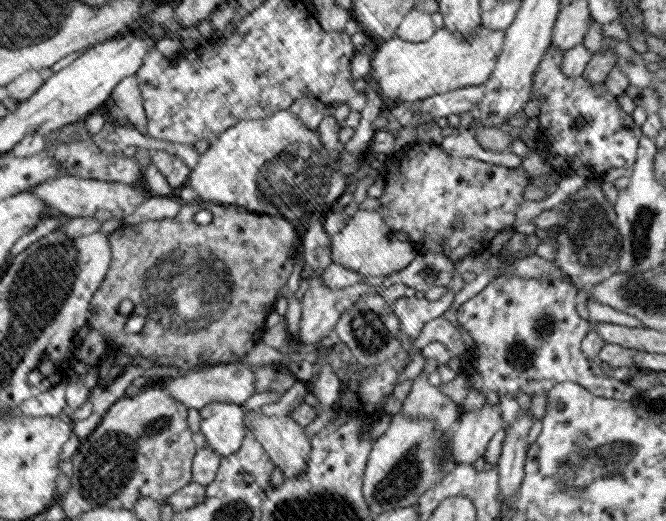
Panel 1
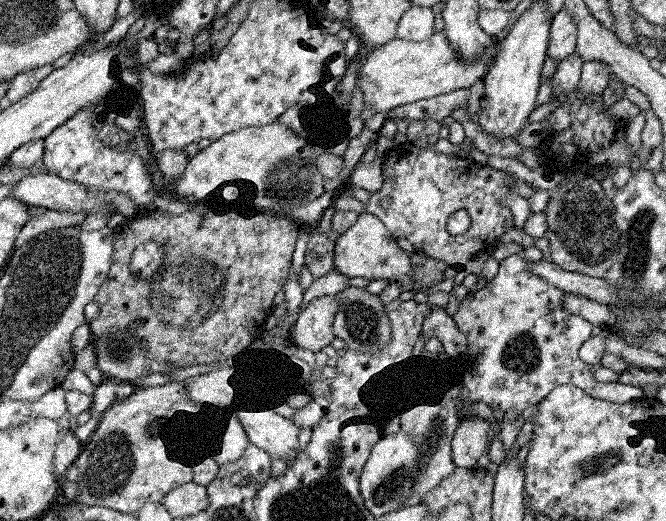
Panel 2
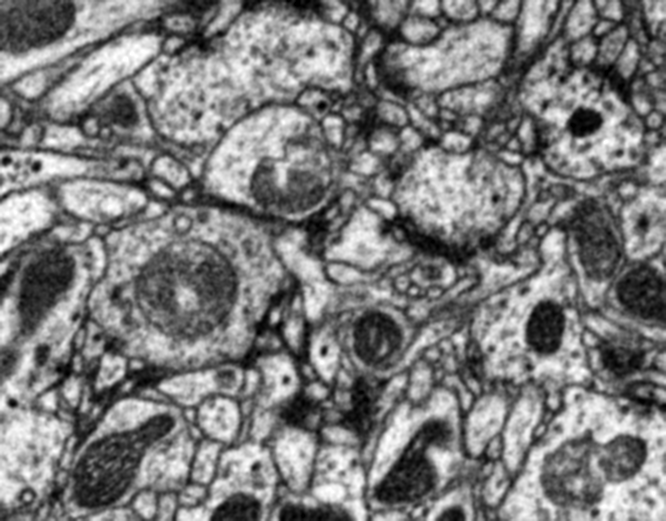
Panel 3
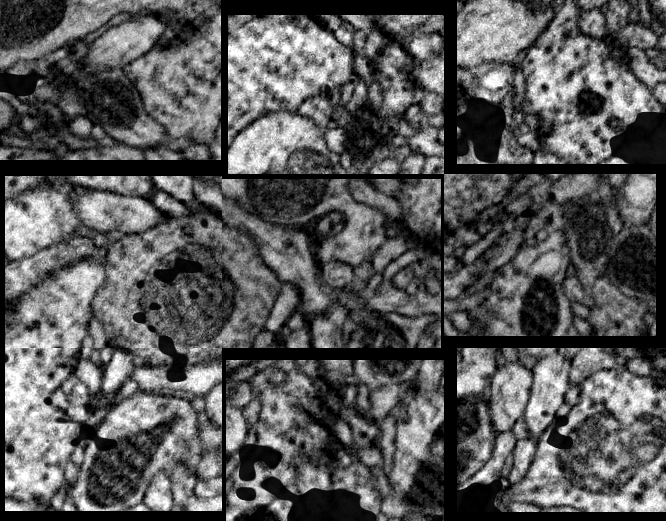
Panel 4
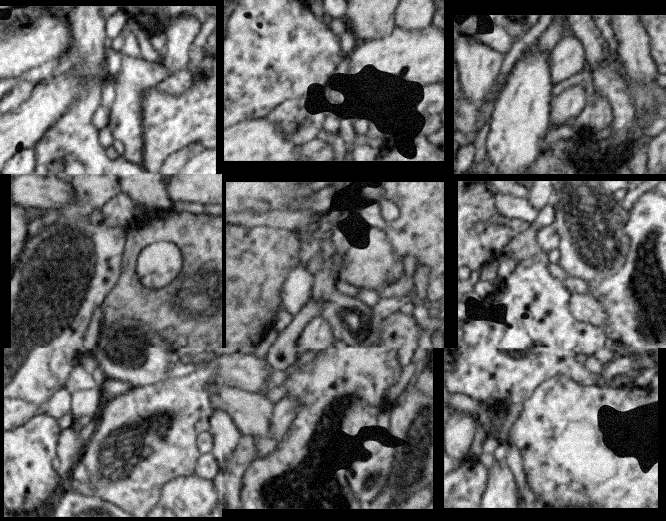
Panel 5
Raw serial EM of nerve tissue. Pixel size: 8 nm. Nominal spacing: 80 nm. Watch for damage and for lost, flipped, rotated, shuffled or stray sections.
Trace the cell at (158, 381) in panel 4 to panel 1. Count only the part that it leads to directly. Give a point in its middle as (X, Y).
(235, 383)

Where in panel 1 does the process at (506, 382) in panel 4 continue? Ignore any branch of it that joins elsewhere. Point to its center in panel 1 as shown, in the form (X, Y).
(473, 433)

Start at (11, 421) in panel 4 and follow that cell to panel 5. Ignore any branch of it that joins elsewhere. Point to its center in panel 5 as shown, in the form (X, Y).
(26, 348)

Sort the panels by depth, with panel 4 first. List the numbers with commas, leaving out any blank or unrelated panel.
4, 3, 1, 2, 5

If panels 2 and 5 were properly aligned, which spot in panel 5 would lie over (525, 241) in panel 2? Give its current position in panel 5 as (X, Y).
(538, 248)

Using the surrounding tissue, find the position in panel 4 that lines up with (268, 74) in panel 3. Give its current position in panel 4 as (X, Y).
(266, 91)

